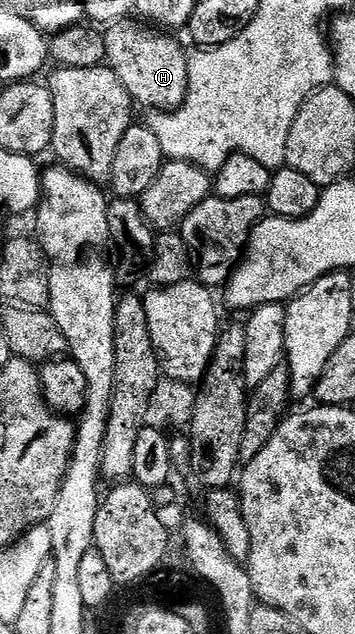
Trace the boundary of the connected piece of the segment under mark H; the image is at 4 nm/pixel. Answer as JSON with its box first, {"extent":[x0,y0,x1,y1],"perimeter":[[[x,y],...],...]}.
{"extent":[102,22,188,114],"perimeter":[[[121,22],[119,24],[113,25],[112,27],[109,27],[105,32],[105,36],[102,36],[102,41],[104,44],[104,50],[105,50],[105,65],[111,70],[112,73],[115,74],[117,78],[119,78],[119,82],[121,86],[127,91],[129,94],[129,99],[136,103],[138,102],[140,105],[150,108],[152,110],[158,110],[157,113],[160,114],[171,114],[175,112],[177,109],[181,107],[181,105],[185,102],[185,94],[186,90],[188,89],[188,64],[187,64],[187,53],[183,52],[181,46],[174,40],[166,37],[169,35],[166,35],[165,33],[145,28],[142,26],[139,26],[140,28],[132,25],[132,22]]]}

